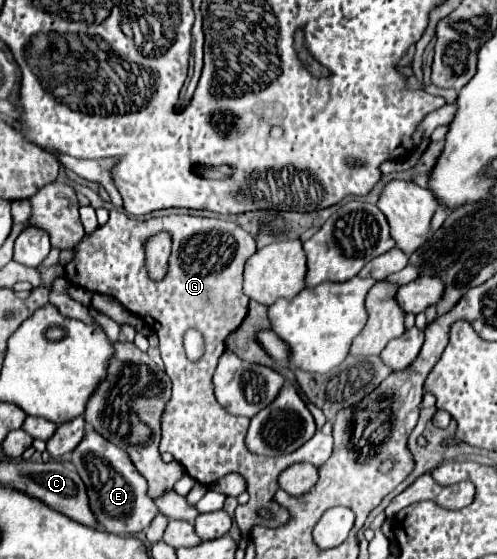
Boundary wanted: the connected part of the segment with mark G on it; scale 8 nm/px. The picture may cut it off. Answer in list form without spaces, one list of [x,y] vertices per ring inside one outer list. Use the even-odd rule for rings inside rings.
[[[112,209],[108,223],[98,227],[94,233],[84,235],[74,251],[74,259],[64,267],[68,281],[92,293],[112,295],[130,313],[140,315],[160,337],[164,369],[172,379],[172,397],[166,403],[160,419],[160,453],[172,453],[174,459],[186,467],[186,473],[202,485],[212,485],[230,471],[238,471],[240,475],[244,475],[250,499],[246,504],[239,504],[234,512],[234,521],[238,523],[242,533],[248,533],[254,525],[284,525],[288,521],[286,509],[278,503],[274,503],[272,507],[274,493],[278,491],[280,471],[298,461],[324,465],[332,453],[334,439],[318,431],[310,441],[306,441],[290,455],[254,455],[246,447],[250,419],[226,413],[214,397],[212,373],[220,355],[224,353],[224,339],[234,329],[238,329],[248,309],[248,297],[242,293],[242,269],[246,259],[256,253],[254,239],[234,221],[196,215],[134,219]],[[160,229],[168,229],[172,233],[174,253],[170,259],[166,281],[158,283],[146,277],[142,241],[158,233]],[[188,329],[196,329],[202,333],[204,349],[210,357],[210,363],[194,363],[186,357],[184,333]],[[260,509],[270,511],[272,517],[264,519],[260,515]]]

